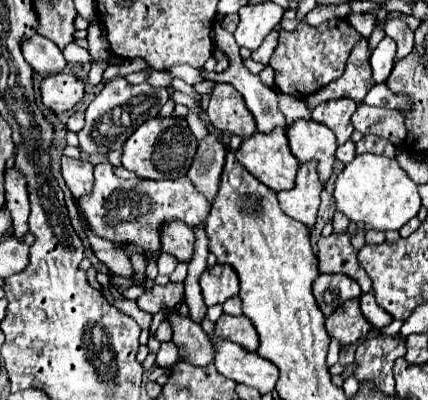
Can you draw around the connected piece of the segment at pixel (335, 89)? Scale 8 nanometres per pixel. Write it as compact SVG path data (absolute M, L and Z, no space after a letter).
M361 38L359 44L355 44L353 54L347 60L345 74L339 80L333 80L331 84L327 84L327 88L321 88L319 92L303 98L307 108L313 110L315 106L319 106L327 100L335 100L335 98L351 98L357 103L362 103L373 84L375 84L369 56L371 56L369 40Z

